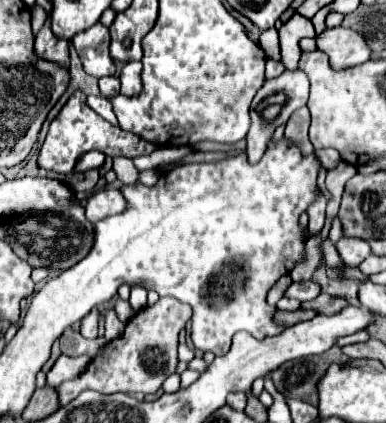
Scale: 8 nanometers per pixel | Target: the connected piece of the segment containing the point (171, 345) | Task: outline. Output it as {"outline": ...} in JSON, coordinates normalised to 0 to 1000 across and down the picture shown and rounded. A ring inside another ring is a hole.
{"outline":[[[415,702],[399,721],[363,730],[326,768],[326,783],[311,801],[285,806],[269,820],[269,835],[249,844],[228,872],[181,901],[166,901],[150,915],[155,957],[181,953],[212,924],[238,920],[254,929],[404,929],[420,901],[456,877],[461,858],[461,787],[492,754],[492,721],[451,707],[451,702]]]}

